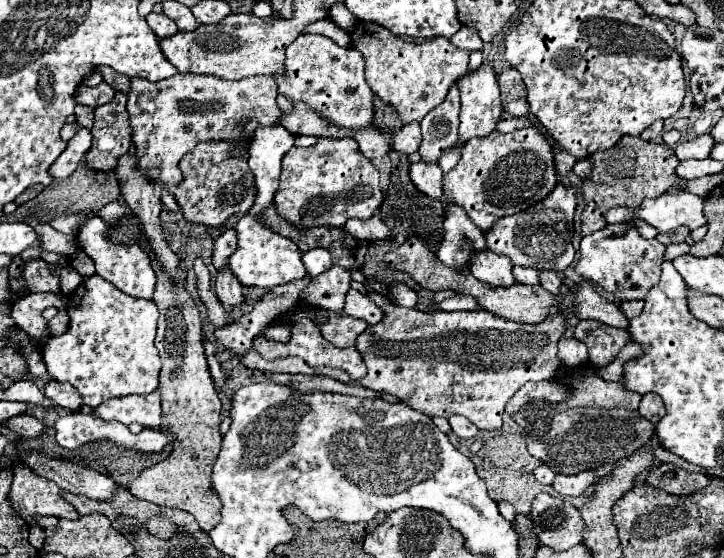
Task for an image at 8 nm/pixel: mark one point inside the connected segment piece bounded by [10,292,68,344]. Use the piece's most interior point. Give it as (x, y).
(27, 312)

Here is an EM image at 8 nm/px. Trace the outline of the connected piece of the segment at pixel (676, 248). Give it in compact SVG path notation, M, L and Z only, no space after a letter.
M682 242L682 244L670 244L670 246L666 246L664 260L672 262L676 256L680 256L680 254L686 254L686 252L690 252L690 244L688 244L688 242Z

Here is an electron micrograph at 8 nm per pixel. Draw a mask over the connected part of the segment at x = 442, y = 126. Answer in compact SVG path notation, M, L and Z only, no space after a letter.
M452 84L446 100L440 106L432 108L432 112L428 112L420 122L424 136L420 144L420 156L424 162L438 162L446 148L458 144L458 112L458 86Z

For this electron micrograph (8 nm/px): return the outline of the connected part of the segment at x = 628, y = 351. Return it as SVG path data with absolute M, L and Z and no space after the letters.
M626 344L624 348L622 348L622 352L616 356L616 360L620 360L620 362L628 362L628 360L634 360L634 358L638 358L638 356L642 356L642 352L644 352L644 348L640 348L638 344Z

